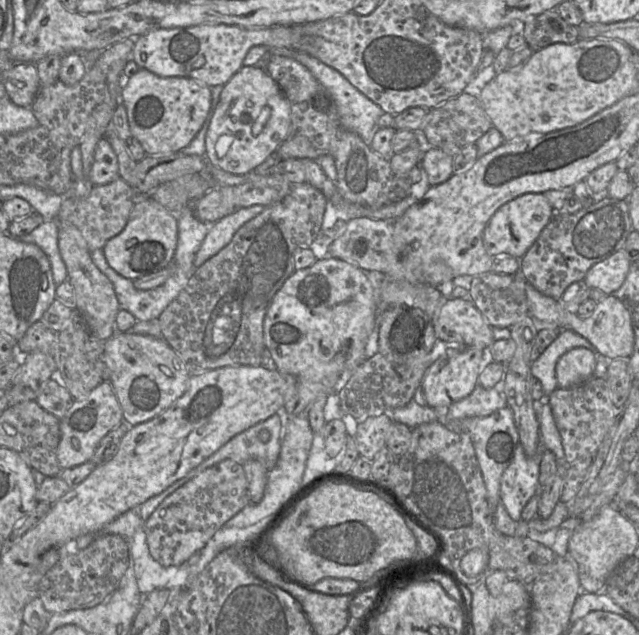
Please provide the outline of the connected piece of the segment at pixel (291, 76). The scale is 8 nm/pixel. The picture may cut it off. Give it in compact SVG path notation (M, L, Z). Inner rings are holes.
M269 50L266 71L280 86L291 108L291 126L288 136L276 151L280 160L298 158L317 160L323 155L331 155L335 160L337 178L334 183L339 193L346 200L366 207L381 208L409 196L412 184L409 183L408 177L394 173L389 162L389 156L382 156L375 152L359 135L344 129L340 125L330 94L304 65L291 57L271 54L271 50Z

